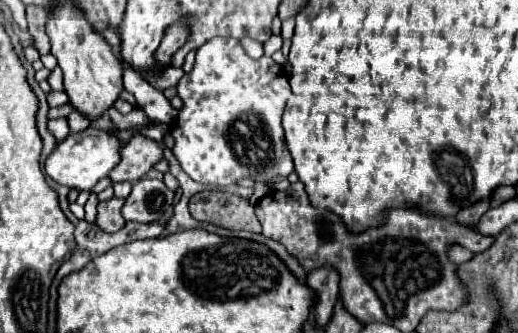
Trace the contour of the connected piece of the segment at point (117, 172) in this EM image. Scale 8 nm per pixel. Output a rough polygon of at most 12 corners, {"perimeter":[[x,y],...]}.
{"perimeter":[[135,134],[121,146],[111,182],[135,182],[163,158],[161,144]]}

